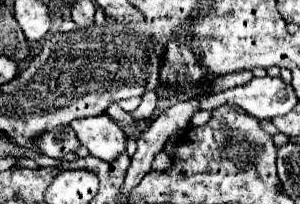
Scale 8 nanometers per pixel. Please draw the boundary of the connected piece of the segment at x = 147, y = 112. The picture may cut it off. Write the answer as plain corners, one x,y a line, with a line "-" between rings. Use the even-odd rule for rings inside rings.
156,91
146,92
142,96
141,105
133,111
132,116
137,120
149,119
157,108
158,100
159,95

